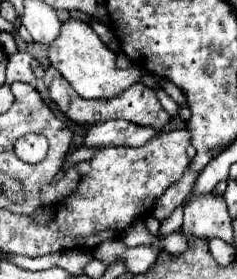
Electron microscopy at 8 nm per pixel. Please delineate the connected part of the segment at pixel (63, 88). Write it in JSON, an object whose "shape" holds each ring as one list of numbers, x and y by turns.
{"shape":[[58,77,52,81,48,93,50,93,50,99,58,105,58,109,68,119,72,119,74,123,80,123,80,125,92,125,92,123,102,123,102,121,110,121,110,119,126,119,136,125,152,127,156,133,160,133,170,123,170,115,160,105,156,93,150,87,146,87,144,83,136,83,136,85,128,87,126,91,122,91,120,95,110,97,110,99,82,99,64,77]]}

